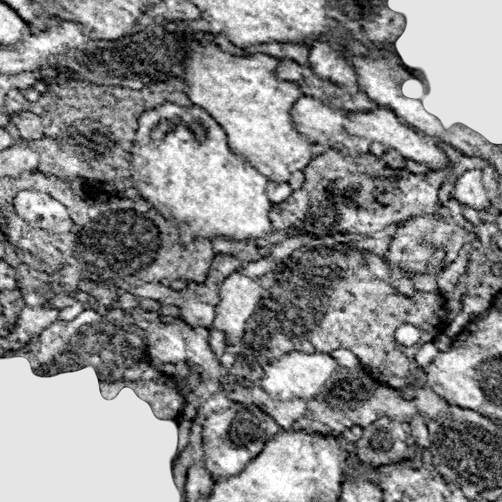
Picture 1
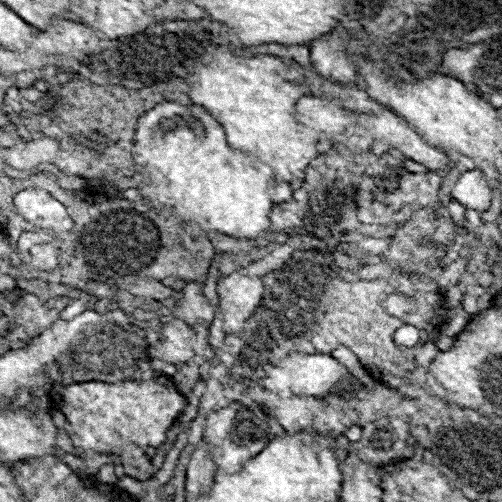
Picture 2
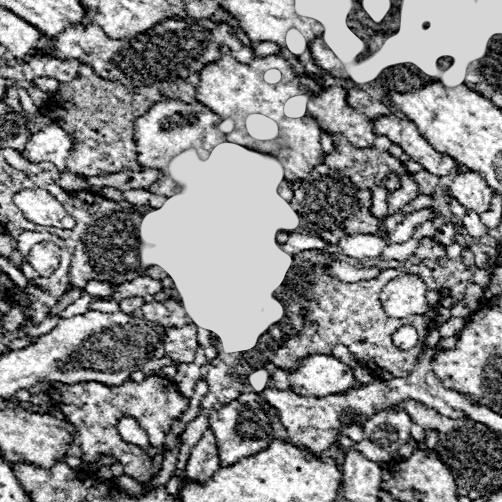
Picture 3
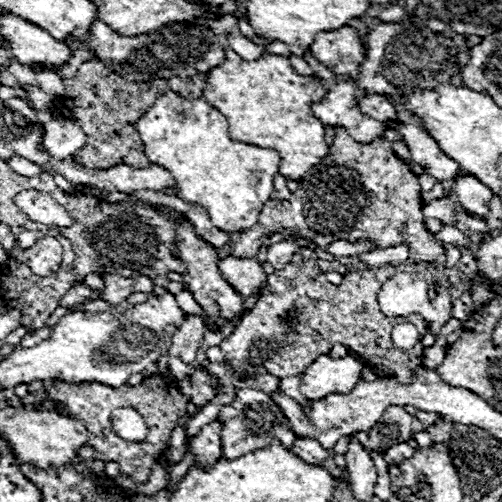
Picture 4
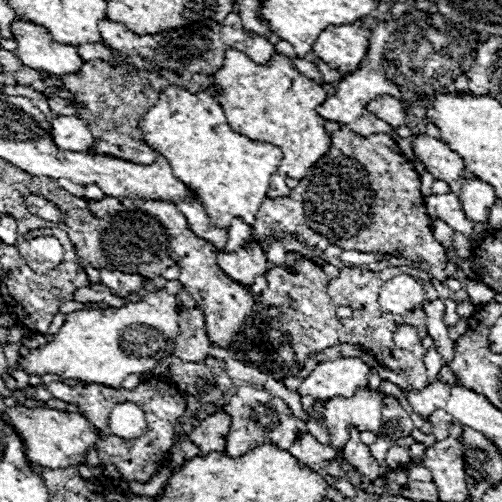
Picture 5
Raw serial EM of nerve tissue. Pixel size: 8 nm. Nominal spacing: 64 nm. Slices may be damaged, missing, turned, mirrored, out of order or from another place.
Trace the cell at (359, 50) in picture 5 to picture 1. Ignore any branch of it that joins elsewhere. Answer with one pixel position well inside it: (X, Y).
(324, 58)

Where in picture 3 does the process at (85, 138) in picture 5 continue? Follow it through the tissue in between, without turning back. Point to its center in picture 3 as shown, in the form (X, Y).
(53, 144)

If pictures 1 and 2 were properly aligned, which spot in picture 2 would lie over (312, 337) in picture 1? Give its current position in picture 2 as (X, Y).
(312, 337)

